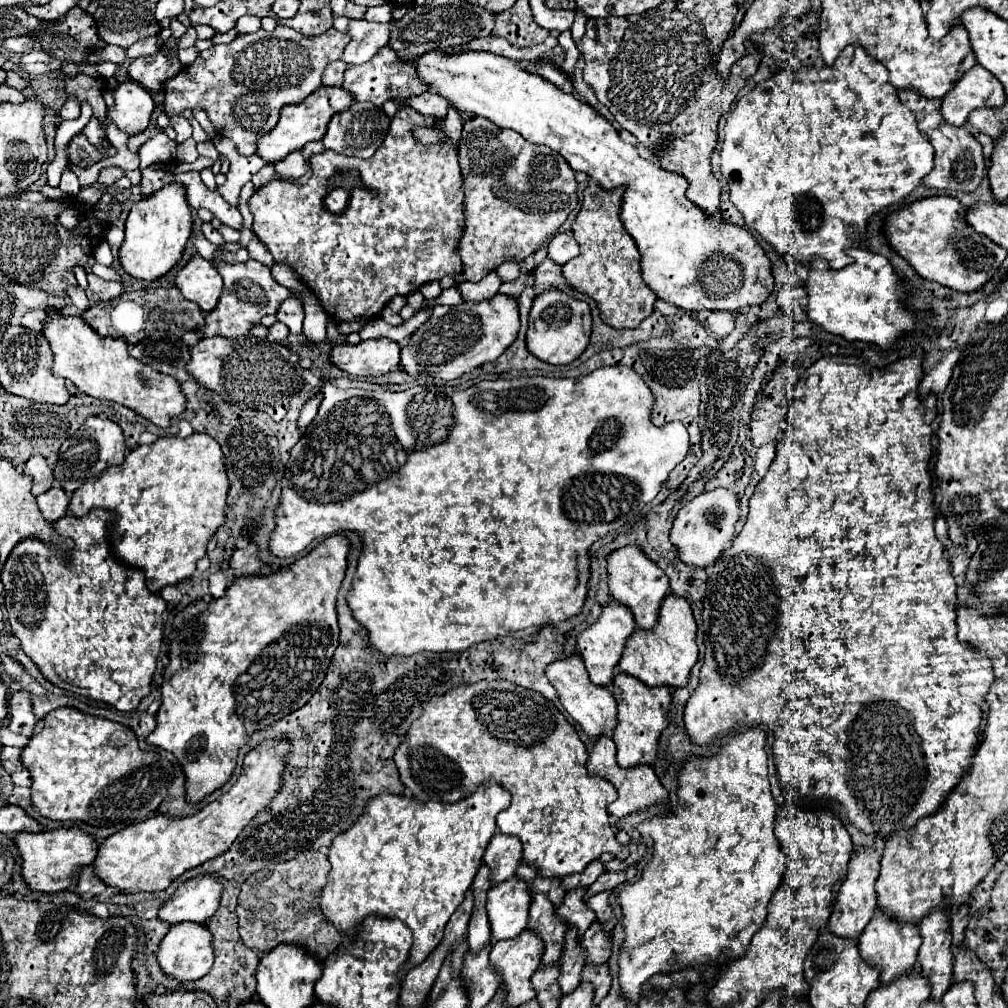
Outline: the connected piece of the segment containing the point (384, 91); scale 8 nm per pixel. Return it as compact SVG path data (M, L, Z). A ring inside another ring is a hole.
M383 46L371 60L359 66L347 66L343 74L343 90L347 90L359 102L373 102L375 106L383 106L391 98L407 98L427 92L427 84L419 78L413 58L403 58L389 46Z

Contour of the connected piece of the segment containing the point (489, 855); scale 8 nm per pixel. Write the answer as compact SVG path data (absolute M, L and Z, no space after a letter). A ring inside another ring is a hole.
M497 832L487 844L483 862L491 868L491 884L511 878L521 862L521 840Z

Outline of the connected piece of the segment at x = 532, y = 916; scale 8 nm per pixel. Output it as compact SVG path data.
M537 894L533 898L531 912L529 912L529 930L539 932L545 942L545 954L543 954L541 966L553 964L561 958L567 928L569 926L557 918L555 906L551 904L551 900L545 894Z

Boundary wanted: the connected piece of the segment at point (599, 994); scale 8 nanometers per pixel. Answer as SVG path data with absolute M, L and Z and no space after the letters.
M607 962L601 966L585 966L581 972L581 980L591 980L591 984L595 984L595 1004L599 1004L611 986L611 974L609 974L609 966Z

